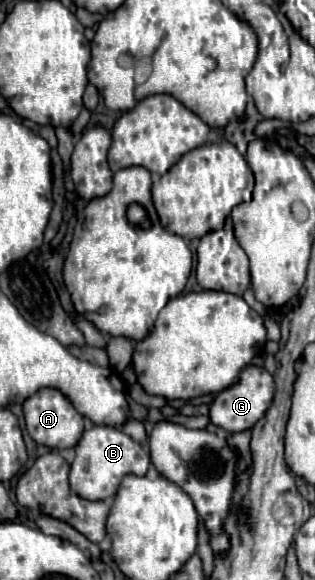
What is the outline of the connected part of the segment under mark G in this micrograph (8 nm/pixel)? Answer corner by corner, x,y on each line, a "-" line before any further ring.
246,366
240,374
238,384
222,390
216,400
210,406
210,422
224,428
226,432
242,432
242,430
250,430
260,418
262,414
266,414
266,410
272,404
274,398
274,376
270,372
266,372
264,368
258,366

